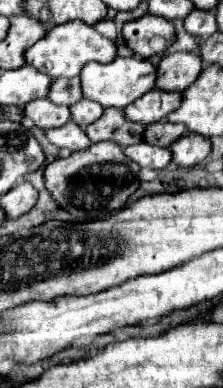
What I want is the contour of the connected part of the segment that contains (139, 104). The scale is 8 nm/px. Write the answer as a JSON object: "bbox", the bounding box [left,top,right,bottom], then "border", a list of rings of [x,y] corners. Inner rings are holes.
{"bbox":[124,90,180,124],"border":[[[150,90],[148,94],[140,96],[132,106],[124,108],[124,118],[138,124],[152,124],[164,120],[172,110],[180,106],[180,92],[164,92],[164,90]]]}

